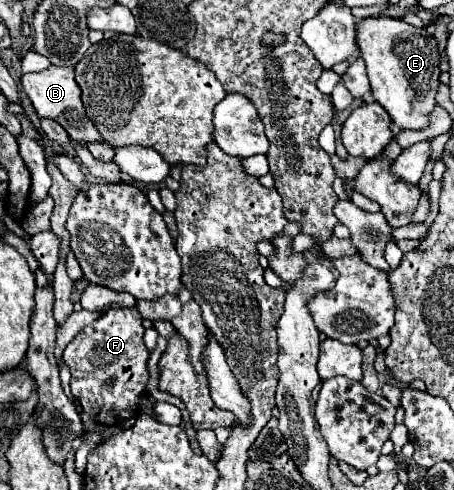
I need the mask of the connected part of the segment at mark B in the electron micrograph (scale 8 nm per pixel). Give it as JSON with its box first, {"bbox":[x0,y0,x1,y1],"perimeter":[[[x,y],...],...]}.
{"bbox":[21,65,103,143],"perimeter":[[[51,65],[49,69],[39,71],[39,73],[27,73],[21,77],[21,87],[27,93],[27,97],[31,99],[37,117],[39,119],[55,119],[69,133],[71,141],[83,141],[83,143],[103,141],[99,137],[99,131],[95,129],[95,125],[85,115],[85,109],[81,103],[81,89],[75,83],[73,67]]]}

